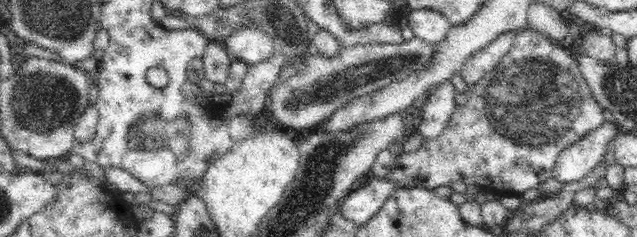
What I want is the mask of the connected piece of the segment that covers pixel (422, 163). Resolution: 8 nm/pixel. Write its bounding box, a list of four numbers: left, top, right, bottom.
[389,26,604,195]

